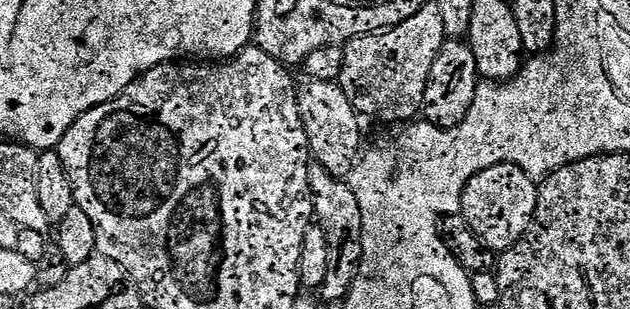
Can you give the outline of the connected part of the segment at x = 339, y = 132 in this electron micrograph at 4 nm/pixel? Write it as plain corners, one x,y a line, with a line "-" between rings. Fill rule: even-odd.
308,79
298,87
297,96
298,110
305,126
312,159
318,165
325,167
334,178
346,179
348,173
354,168
356,157
361,148
361,145
359,146
359,134
355,120
357,118
357,111
349,104
344,90
334,81
327,82

